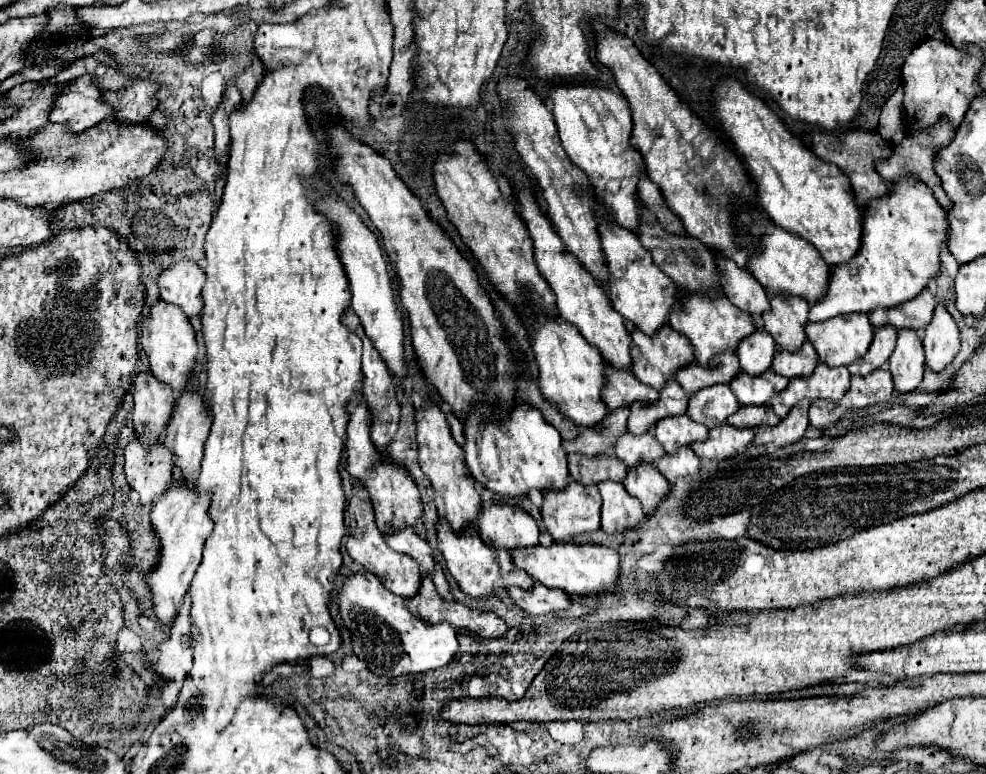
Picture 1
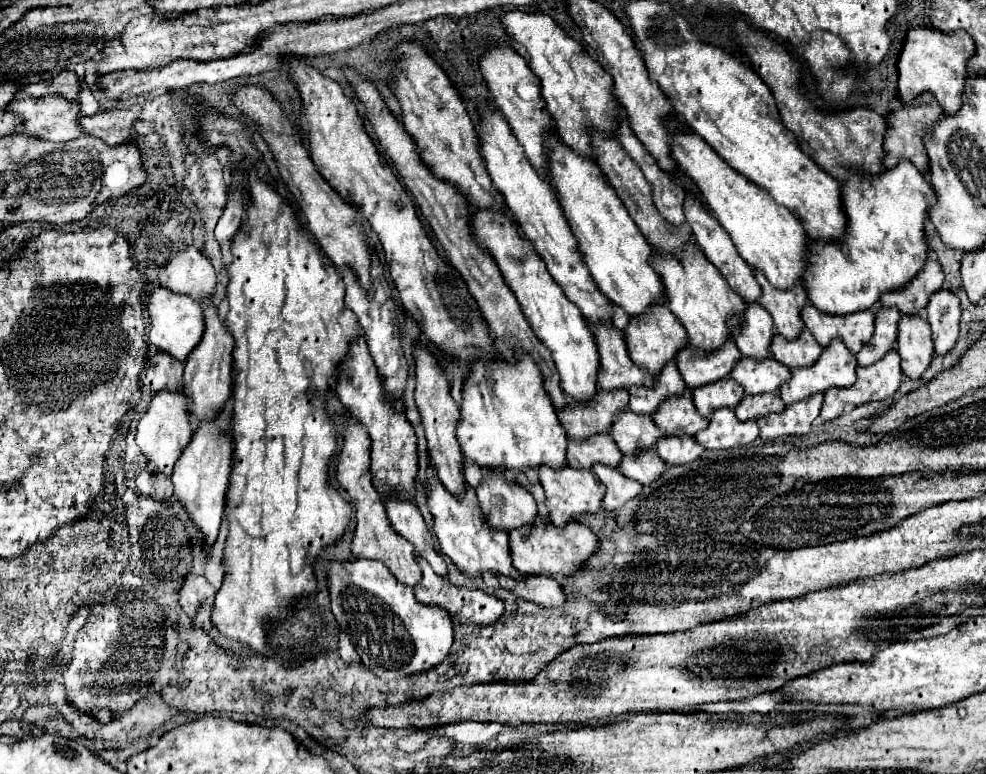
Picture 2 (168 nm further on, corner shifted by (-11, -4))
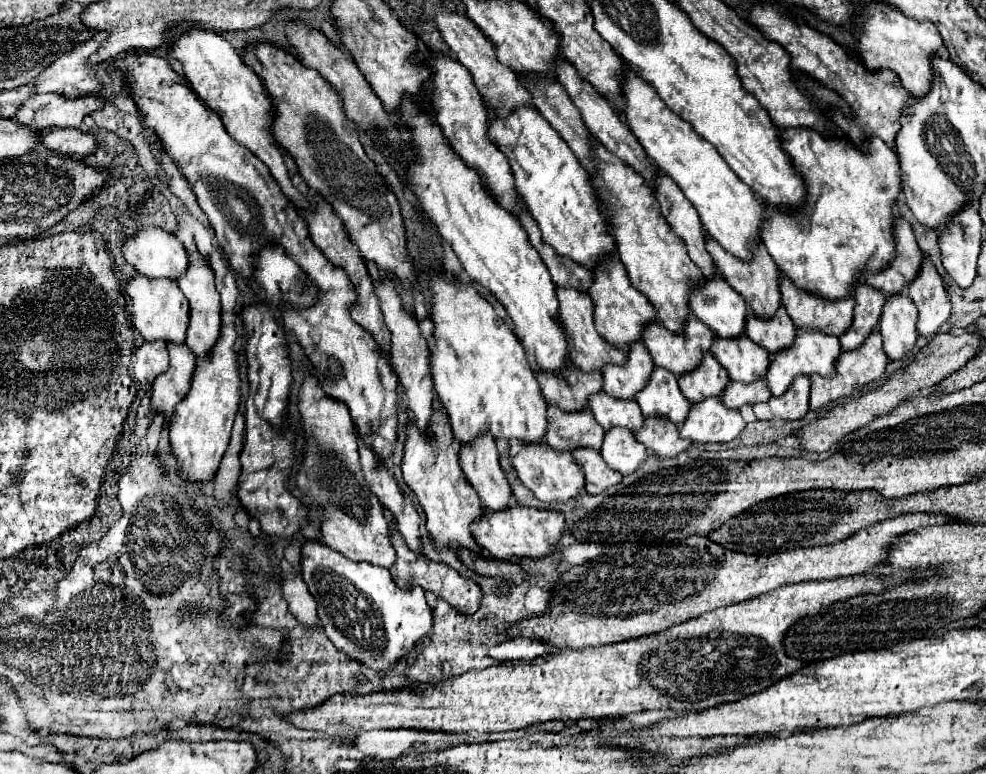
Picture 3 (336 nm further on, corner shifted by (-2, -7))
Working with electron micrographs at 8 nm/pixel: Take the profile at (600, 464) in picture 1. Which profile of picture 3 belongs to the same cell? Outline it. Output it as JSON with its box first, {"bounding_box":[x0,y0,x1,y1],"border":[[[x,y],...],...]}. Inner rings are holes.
{"bounding_box":[544,405,604,451],"border":[[[548,405],[548,431],[544,441],[558,451],[572,451],[578,447],[600,449],[604,429],[594,421],[590,409],[566,413],[556,405]]]}

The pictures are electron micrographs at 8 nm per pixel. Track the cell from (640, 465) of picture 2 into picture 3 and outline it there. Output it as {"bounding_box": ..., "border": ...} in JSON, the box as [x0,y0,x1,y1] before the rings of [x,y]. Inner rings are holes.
{"bounding_box":[600,427,648,475],"border":[[[612,427],[604,433],[600,453],[604,461],[622,475],[636,471],[648,457],[646,447],[634,437],[630,429],[624,427]]]}

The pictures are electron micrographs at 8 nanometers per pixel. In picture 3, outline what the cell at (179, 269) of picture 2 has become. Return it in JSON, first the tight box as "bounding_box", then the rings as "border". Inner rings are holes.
{"bounding_box":[122,227,188,279],"border":[[[146,227],[132,235],[122,245],[122,255],[146,277],[178,279],[188,265],[188,255],[178,237],[158,227]]]}

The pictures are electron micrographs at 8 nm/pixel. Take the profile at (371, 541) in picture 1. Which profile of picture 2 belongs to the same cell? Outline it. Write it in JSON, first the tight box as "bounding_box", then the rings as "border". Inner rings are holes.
{"bounding_box":[337,418,421,586],"border":[[[349,418],[349,426],[343,432],[345,444],[341,448],[339,464],[337,464],[337,480],[347,490],[347,494],[355,500],[355,516],[357,516],[357,528],[351,542],[351,552],[357,558],[369,558],[383,562],[391,574],[407,586],[415,586],[421,580],[421,568],[417,564],[417,554],[405,538],[395,534],[391,528],[391,522],[385,514],[383,502],[379,502],[379,494],[375,494],[375,488],[371,486],[371,474],[369,474],[369,438],[363,426],[359,426],[353,418]]]}

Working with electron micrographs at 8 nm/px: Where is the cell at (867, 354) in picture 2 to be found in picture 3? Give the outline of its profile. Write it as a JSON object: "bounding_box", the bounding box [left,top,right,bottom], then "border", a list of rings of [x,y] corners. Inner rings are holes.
{"bounding_box":[838,281,886,351],"border":[[[862,281],[854,283],[852,295],[856,301],[854,319],[852,319],[850,329],[838,337],[844,351],[858,349],[858,345],[862,345],[862,339],[866,339],[870,335],[870,331],[878,325],[880,311],[886,301],[886,297],[882,293],[878,293],[878,289],[874,289],[868,283],[862,283]]]}

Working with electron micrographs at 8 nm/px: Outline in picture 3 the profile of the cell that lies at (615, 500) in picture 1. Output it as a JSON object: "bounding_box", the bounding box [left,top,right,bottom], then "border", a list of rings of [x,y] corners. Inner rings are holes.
{"bounding_box":[572,449,622,495],"border":[[[574,449],[572,455],[578,461],[578,465],[584,469],[584,475],[586,475],[584,489],[590,495],[602,493],[604,489],[608,489],[610,485],[614,485],[622,479],[622,475],[618,471],[614,471],[606,465],[606,461],[602,459],[598,449]]]}

